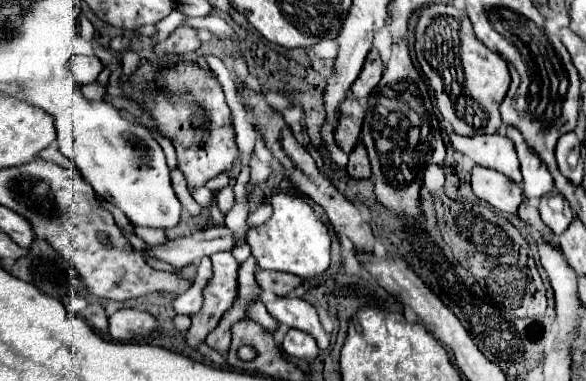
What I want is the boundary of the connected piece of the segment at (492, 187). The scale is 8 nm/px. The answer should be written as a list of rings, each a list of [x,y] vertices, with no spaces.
[[[475,166],[471,174],[471,186],[475,196],[491,204],[495,210],[517,214],[517,208],[523,200],[521,188],[505,174],[499,174],[491,168]]]

